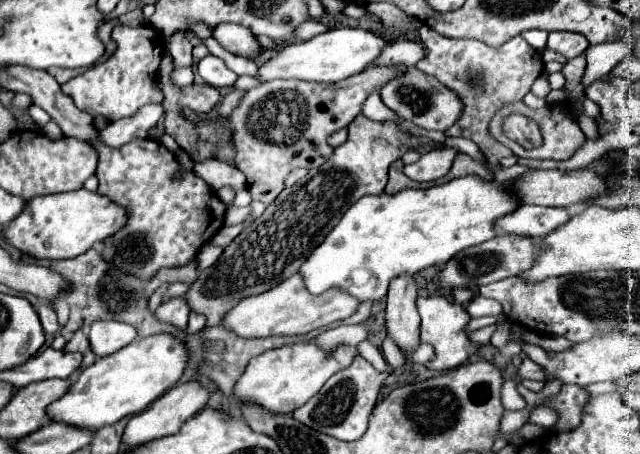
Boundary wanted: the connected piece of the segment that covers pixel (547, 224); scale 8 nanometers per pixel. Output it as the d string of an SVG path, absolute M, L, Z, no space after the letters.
M520 206L514 214L502 216L496 222L496 228L506 234L544 238L564 222L572 218L572 210L566 208L546 208L546 206Z

